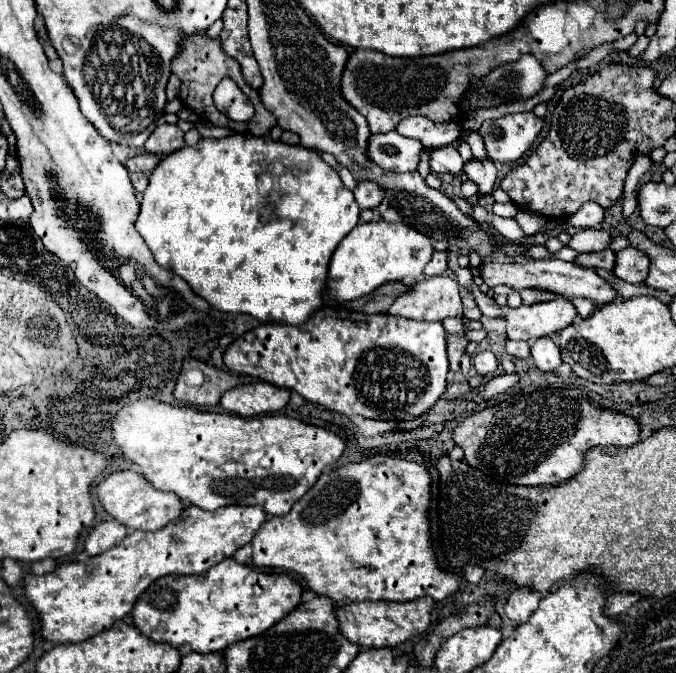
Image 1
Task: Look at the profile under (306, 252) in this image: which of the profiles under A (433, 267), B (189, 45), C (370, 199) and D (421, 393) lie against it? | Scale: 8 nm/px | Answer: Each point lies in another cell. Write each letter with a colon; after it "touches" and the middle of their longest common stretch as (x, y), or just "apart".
A: apart
B: touches (251, 134)
C: touches (356, 201)
D: touches (290, 323)

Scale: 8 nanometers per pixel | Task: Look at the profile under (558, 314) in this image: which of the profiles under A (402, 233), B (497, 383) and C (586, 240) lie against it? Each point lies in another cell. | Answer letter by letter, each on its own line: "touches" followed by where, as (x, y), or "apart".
A: apart
B: apart
C: apart

